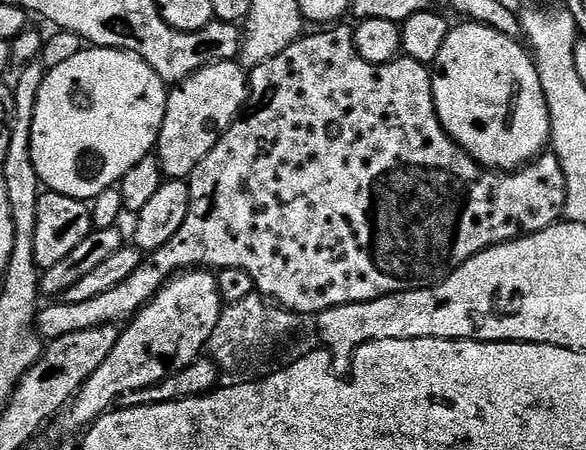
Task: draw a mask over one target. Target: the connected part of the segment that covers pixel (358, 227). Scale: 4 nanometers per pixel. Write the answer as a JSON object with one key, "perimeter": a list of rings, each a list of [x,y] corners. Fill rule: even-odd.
{"perimeter":[[[336,25],[331,29],[320,29],[317,30],[320,31],[317,35],[305,34],[286,49],[282,49],[278,57],[270,57],[270,61],[251,68],[248,77],[250,90],[244,110],[230,125],[230,129],[226,129],[218,145],[214,145],[214,149],[206,153],[206,157],[190,177],[188,183],[192,194],[190,213],[186,213],[182,229],[178,229],[178,233],[174,233],[174,237],[169,243],[162,245],[162,249],[147,252],[142,265],[138,265],[138,269],[134,269],[134,273],[130,273],[130,277],[126,277],[122,285],[114,285],[114,289],[108,290],[107,293],[90,297],[90,301],[77,303],[52,301],[49,302],[52,303],[49,307],[48,304],[41,306],[36,313],[36,334],[41,339],[51,341],[58,337],[66,337],[66,333],[82,333],[82,329],[94,329],[106,323],[118,325],[131,320],[141,307],[145,307],[163,289],[164,284],[173,275],[193,269],[221,267],[246,269],[246,273],[254,277],[256,291],[265,299],[285,307],[287,311],[297,316],[315,317],[321,311],[338,305],[374,301],[378,297],[393,295],[399,291],[416,291],[419,287],[433,287],[435,283],[441,283],[445,277],[451,275],[455,268],[461,267],[466,261],[470,261],[470,257],[474,257],[487,247],[497,247],[500,243],[509,243],[512,239],[533,235],[561,222],[566,205],[568,179],[557,155],[541,154],[531,163],[517,167],[515,171],[494,171],[480,166],[444,132],[434,105],[432,75],[429,68],[407,57],[397,57],[391,63],[362,61],[352,40],[353,28],[344,26]]]}

